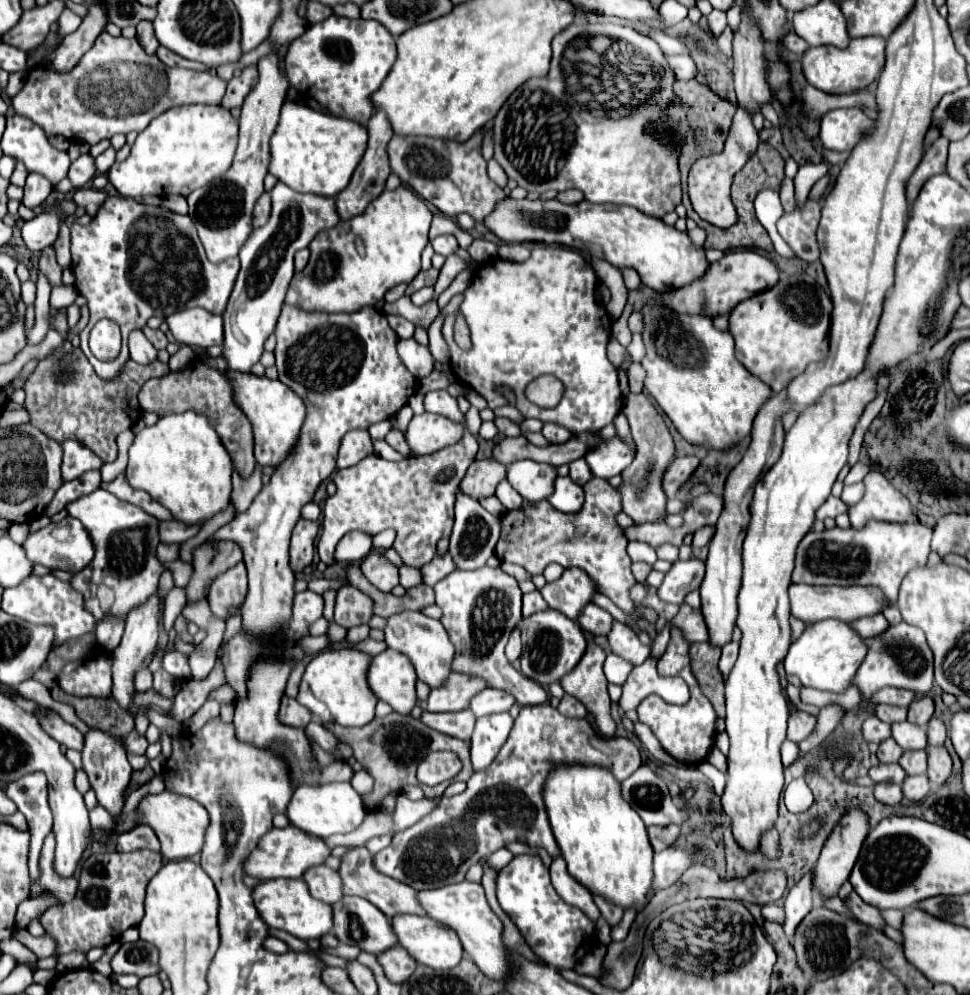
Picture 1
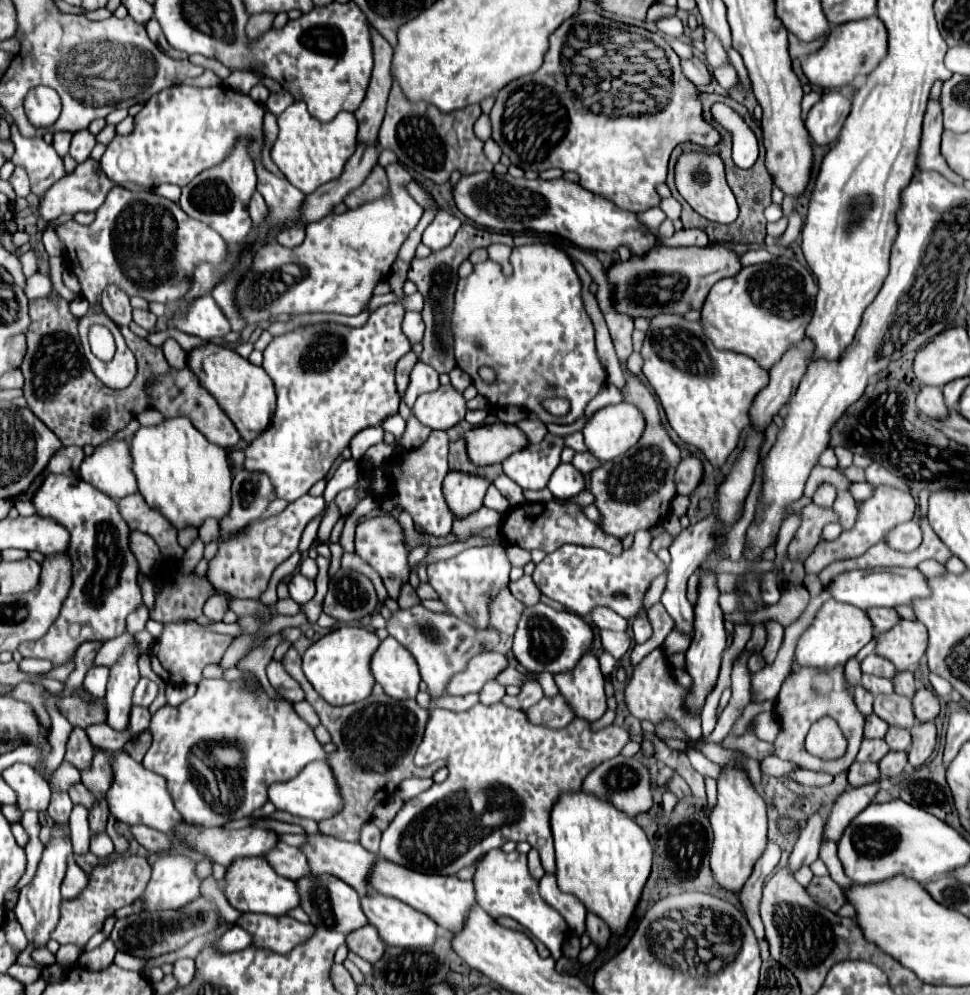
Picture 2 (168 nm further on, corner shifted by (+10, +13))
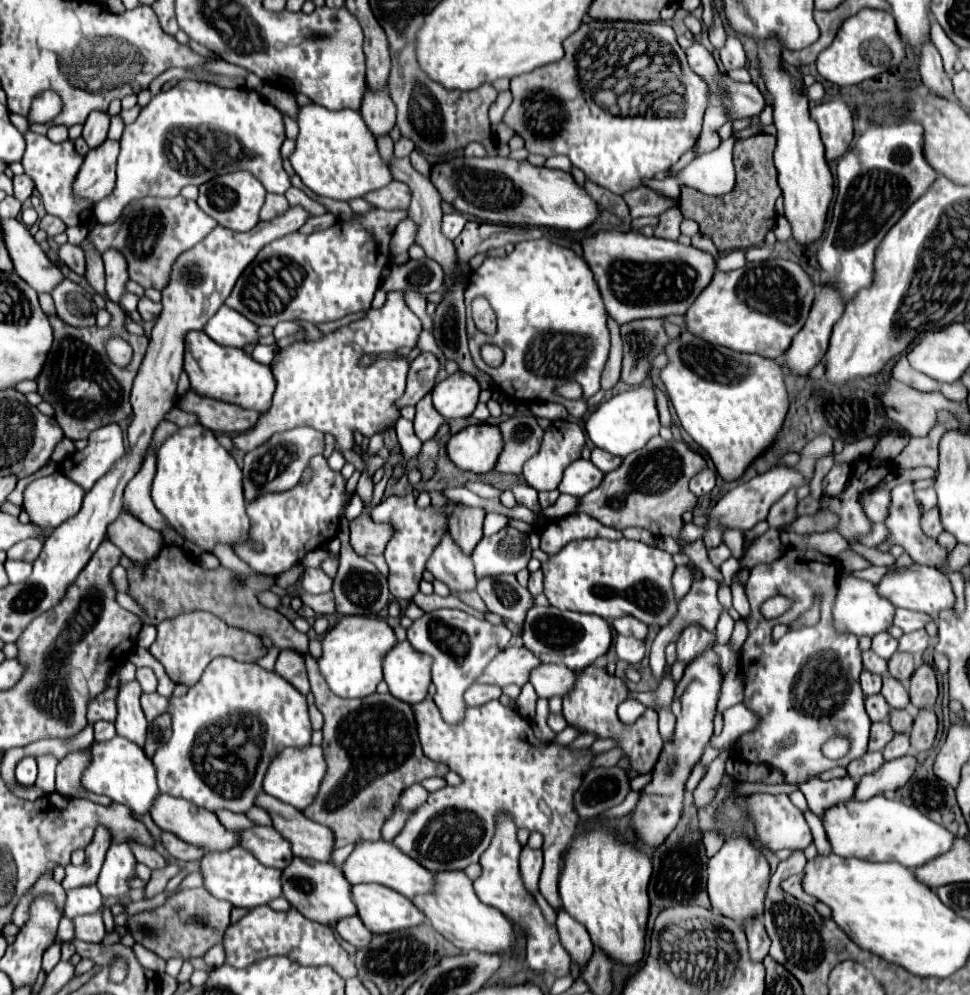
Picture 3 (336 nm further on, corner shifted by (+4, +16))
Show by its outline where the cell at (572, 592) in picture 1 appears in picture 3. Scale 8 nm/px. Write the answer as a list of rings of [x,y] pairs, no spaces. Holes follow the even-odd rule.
[[[574,540],[542,564],[544,594],[552,606],[562,610],[596,614],[608,622],[618,616],[634,616],[648,626],[662,628],[678,610],[670,584],[674,568],[672,554],[644,542]]]

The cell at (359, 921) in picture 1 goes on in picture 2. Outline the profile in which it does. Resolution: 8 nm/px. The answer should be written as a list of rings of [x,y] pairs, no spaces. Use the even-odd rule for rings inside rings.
[[[306,875],[302,879],[296,879],[296,887],[300,893],[300,909],[308,913],[312,925],[320,929],[334,929],[340,933],[350,933],[368,923],[360,907],[360,895],[352,891],[352,887],[348,887],[342,879],[336,879],[334,875],[318,875],[318,877],[310,877],[308,881],[308,875]]]

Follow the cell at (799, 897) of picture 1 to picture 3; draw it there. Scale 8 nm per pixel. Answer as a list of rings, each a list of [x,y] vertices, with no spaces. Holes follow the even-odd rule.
[[[850,776],[838,778],[838,780],[828,780],[828,782],[812,778],[804,784],[800,784],[800,790],[804,792],[804,796],[808,800],[808,808],[812,812],[816,812],[818,818],[824,818],[828,808],[848,802],[854,796],[854,788],[856,788],[856,780],[852,780]]]

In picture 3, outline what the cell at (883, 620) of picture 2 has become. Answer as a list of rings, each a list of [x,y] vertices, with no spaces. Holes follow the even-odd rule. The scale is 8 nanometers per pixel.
[[[896,608],[896,614],[894,614],[894,626],[902,628],[902,632],[912,632],[912,630],[924,628],[928,620],[932,620],[932,616],[922,614],[922,612],[904,610],[904,608]]]

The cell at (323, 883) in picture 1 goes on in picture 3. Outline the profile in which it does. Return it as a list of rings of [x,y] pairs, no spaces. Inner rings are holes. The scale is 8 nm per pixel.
[[[258,826],[250,830],[240,832],[240,844],[250,850],[262,864],[272,868],[286,868],[290,860],[294,860],[294,852],[290,848],[290,842],[282,838],[274,828]]]

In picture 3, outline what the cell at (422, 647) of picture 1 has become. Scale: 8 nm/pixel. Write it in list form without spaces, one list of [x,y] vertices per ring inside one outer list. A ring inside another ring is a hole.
[[[440,608],[426,612],[418,620],[412,622],[408,628],[408,642],[424,654],[430,654],[434,658],[432,662],[432,682],[436,686],[434,702],[442,712],[442,718],[450,724],[456,724],[464,718],[464,692],[468,686],[474,684],[478,674],[484,670],[484,666],[508,644],[508,638],[504,634],[506,630],[500,630],[500,626],[494,626],[486,620],[480,620],[476,616],[470,616],[462,610],[452,608]]]

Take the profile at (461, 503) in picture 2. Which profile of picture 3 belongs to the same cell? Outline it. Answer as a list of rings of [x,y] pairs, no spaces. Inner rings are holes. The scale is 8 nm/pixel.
[[[454,502],[452,510],[448,512],[448,532],[466,554],[472,554],[474,544],[478,544],[482,538],[484,516],[484,508],[474,508],[462,502]]]

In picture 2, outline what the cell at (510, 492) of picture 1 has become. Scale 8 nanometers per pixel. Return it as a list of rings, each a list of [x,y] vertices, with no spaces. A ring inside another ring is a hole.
[[[500,475],[500,477],[494,481],[494,485],[496,485],[496,489],[508,499],[508,503],[510,503],[512,507],[520,507],[520,505],[526,503],[524,493],[522,493],[522,487],[518,487],[510,477]]]

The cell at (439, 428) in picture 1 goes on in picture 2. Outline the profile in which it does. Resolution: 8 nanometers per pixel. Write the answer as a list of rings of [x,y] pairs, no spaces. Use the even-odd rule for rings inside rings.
[[[440,385],[436,391],[420,395],[416,405],[412,407],[412,413],[430,429],[446,431],[464,419],[466,399],[452,385]]]

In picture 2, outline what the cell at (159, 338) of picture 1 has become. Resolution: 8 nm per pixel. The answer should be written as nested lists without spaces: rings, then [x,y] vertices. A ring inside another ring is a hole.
[[[134,309],[134,311],[132,311],[132,319],[134,319],[140,327],[144,327],[146,331],[152,331],[154,325],[156,325],[156,315],[150,313],[148,309]]]

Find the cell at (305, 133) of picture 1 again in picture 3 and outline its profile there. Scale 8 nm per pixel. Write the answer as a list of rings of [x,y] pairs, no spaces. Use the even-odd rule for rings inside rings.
[[[306,104],[300,108],[296,122],[300,132],[296,138],[296,148],[290,154],[290,164],[312,192],[348,202],[378,190],[392,180],[392,174],[380,160],[376,140],[368,132],[360,112],[330,112],[318,104]]]

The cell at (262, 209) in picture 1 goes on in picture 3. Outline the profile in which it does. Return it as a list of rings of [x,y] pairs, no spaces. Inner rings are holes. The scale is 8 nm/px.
[[[266,194],[266,202],[260,210],[260,220],[272,220],[276,216],[280,216],[282,212],[286,212],[288,208],[288,200],[284,196],[278,196],[278,194]]]

